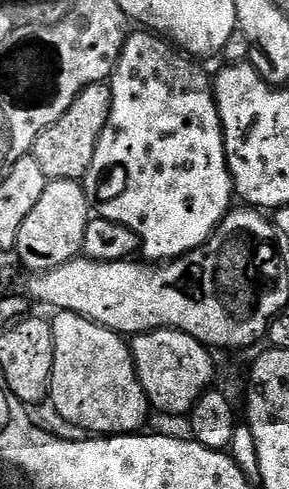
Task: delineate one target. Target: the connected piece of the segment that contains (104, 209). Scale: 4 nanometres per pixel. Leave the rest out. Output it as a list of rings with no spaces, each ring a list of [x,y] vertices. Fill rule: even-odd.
[[[130,32],[129,36],[125,38],[121,58],[118,59],[111,78],[113,94],[111,95],[109,118],[103,127],[103,135],[95,147],[95,155],[91,159],[89,170],[83,178],[85,198],[92,203],[92,212],[111,223],[119,223],[123,227],[127,227],[135,234],[139,242],[140,256],[149,263],[172,261],[184,257],[193,249],[200,249],[208,241],[213,230],[219,227],[219,223],[229,212],[235,201],[233,177],[230,176],[229,168],[225,163],[225,136],[221,130],[221,120],[217,115],[217,105],[213,102],[211,77],[210,74],[205,74],[196,64],[198,64],[196,60],[190,59],[184,52],[174,48],[169,41],[154,35],[152,32]]]

